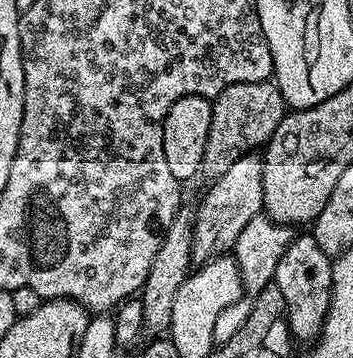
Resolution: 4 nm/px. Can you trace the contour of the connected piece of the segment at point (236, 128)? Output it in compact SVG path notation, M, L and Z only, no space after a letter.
M273 81L228 85L228 89L224 89L224 93L220 93L212 102L212 125L208 128L208 145L204 145L201 169L201 174L209 177L223 175L232 164L240 161L240 157L265 148L276 125L280 125L280 121L288 114L278 84Z

